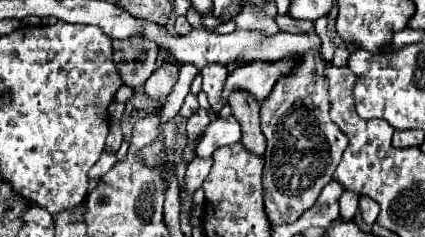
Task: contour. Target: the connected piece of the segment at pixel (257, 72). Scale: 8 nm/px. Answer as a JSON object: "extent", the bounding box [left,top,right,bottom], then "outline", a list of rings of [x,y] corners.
{"extent":[222,57,298,101],"outline":[[[286,57],[286,59],[280,59],[278,65],[274,63],[248,63],[248,65],[242,65],[242,67],[236,67],[228,81],[226,81],[226,91],[222,93],[224,99],[230,97],[230,91],[234,89],[244,89],[248,93],[252,93],[258,101],[264,101],[274,85],[278,83],[278,79],[286,77],[292,73],[292,69],[298,65],[298,57]]]}

